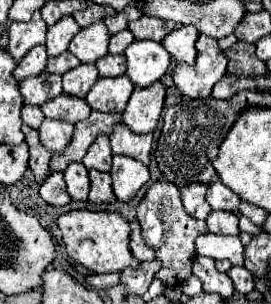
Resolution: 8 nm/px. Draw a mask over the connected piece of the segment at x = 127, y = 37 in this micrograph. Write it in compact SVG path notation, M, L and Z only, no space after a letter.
M123 30L119 34L113 34L109 40L109 54L123 54L125 48L135 40L135 36L129 30Z

